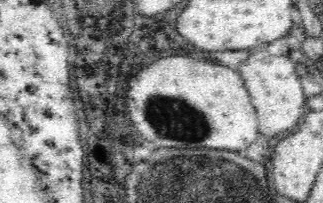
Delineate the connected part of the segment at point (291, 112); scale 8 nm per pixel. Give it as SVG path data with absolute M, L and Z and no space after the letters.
M258 50L256 56L252 56L250 60L246 60L240 66L240 74L244 78L244 84L252 96L251 101L255 106L258 126L260 126L259 132L268 138L282 134L286 130L290 131L304 117L306 97L294 66L298 65L292 64L286 56L268 58L268 52L264 52L264 50Z

